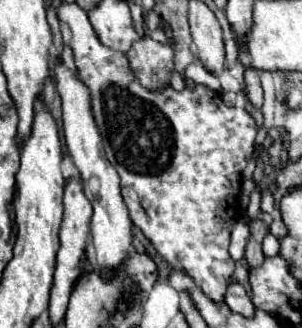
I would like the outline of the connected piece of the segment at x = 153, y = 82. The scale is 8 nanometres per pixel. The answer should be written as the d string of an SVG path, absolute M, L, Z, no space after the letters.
M142 38L134 42L130 52L126 54L130 66L134 68L136 76L140 78L142 86L150 90L166 88L170 84L170 70L172 70L172 48L170 44L160 44L150 38Z

